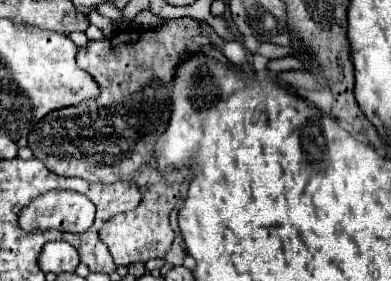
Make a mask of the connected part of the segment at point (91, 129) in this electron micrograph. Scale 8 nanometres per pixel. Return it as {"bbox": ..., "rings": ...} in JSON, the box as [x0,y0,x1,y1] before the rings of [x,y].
{"bbox":[29,19,205,265],"rings":[[[173,19],[169,25],[149,31],[127,31],[117,33],[111,39],[89,41],[85,51],[79,49],[77,63],[93,75],[99,83],[99,99],[89,99],[79,107],[65,107],[45,115],[29,133],[29,147],[33,155],[43,161],[53,173],[61,177],[79,177],[85,181],[113,183],[119,179],[137,181],[143,193],[143,201],[137,209],[111,217],[101,229],[99,239],[109,247],[115,265],[133,265],[137,261],[149,261],[163,257],[173,243],[173,229],[169,225],[169,215],[179,199],[179,185],[169,185],[167,177],[159,173],[155,159],[155,141],[167,129],[171,117],[171,79],[175,77],[175,67],[183,63],[189,55],[199,53],[205,45],[197,41],[201,35],[201,23],[195,19]]]}

